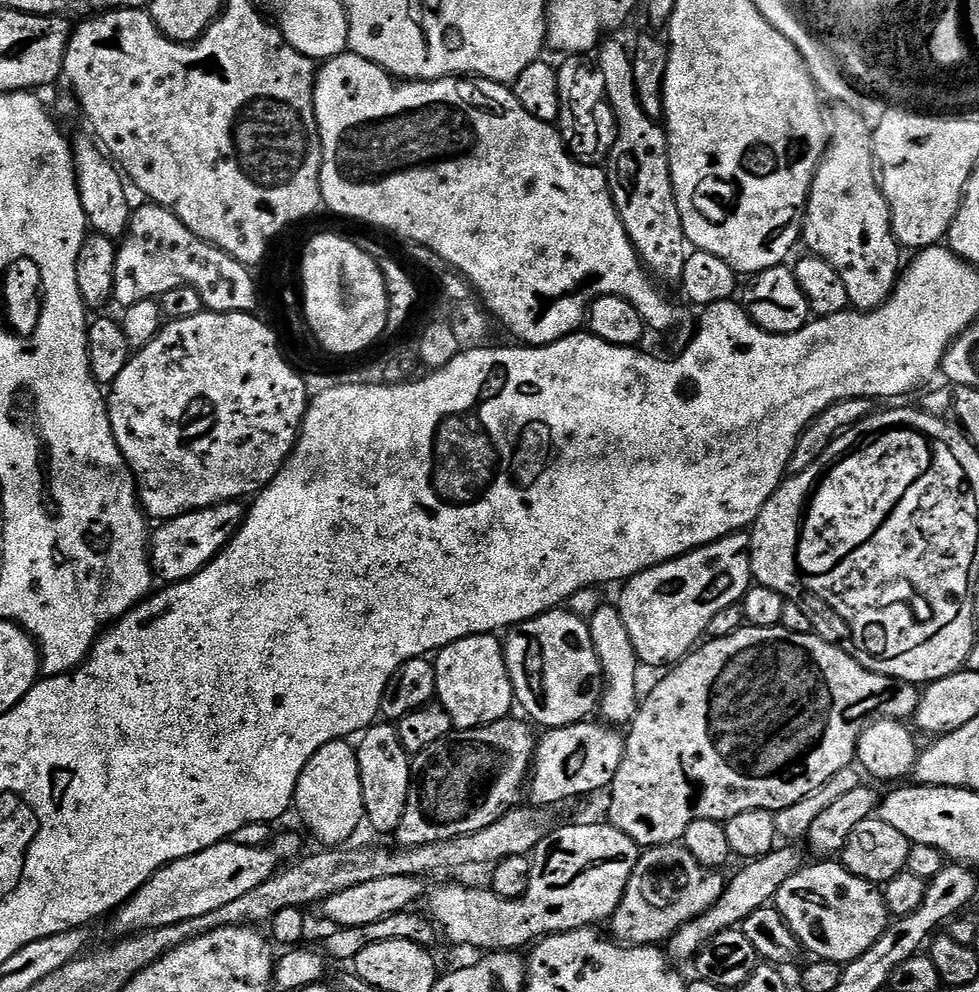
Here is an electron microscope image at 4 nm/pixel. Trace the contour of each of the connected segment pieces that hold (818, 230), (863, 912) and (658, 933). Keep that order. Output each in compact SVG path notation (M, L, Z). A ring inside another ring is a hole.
M844 106L839 111L836 116L836 136L834 132L812 180L802 221L802 244L808 247L805 249L811 255L830 262L830 266L838 270L846 286L849 305L861 312L870 312L880 307L891 295L902 268L902 249L896 243L896 235L892 233L890 206L880 189L876 159L872 153L873 125L867 124L858 113L852 112L856 110L851 107Z
M820 863L824 864L801 867L799 872L786 878L786 882L782 882L782 890L776 892L774 906L782 914L784 923L790 926L792 933L800 940L801 949L805 953L813 952L812 956L817 961L843 966L854 958L862 958L862 954L866 954L866 950L870 950L870 946L874 946L874 942L882 938L890 923L890 913L884 901L884 893L877 885L850 874L844 869L843 863Z
M677 842L675 844L659 844L656 848L645 848L641 851L638 862L634 866L634 872L630 874L630 880L626 882L626 890L622 894L622 902L618 906L618 910L614 910L614 914L610 918L610 925L612 924L611 935L615 937L619 943L627 944L629 946L660 946L665 943L683 924L688 924L689 921L696 919L701 913L708 911L709 908L715 906L718 898L724 893L724 886L726 883L725 877L720 877L719 871L711 868L703 868L698 862L698 858L694 858L684 847L683 843Z

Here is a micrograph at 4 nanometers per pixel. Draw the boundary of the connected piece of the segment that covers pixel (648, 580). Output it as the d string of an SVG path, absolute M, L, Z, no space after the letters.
M734 532L731 536L724 536L720 540L716 540L713 544L703 544L702 547L687 552L685 556L679 556L676 560L664 560L657 562L654 567L642 570L638 575L631 576L623 585L624 588L620 592L620 601L618 607L622 614L622 622L626 622L626 631L630 634L630 642L634 642L634 650L636 651L637 661L641 665L644 664L668 664L664 666L672 666L684 659L689 652L693 651L701 643L702 637L707 633L710 626L710 618L714 618L714 614L718 614L718 610L726 610L726 606L731 604L740 604L748 589L753 587L752 564L748 560L748 550L750 540L744 532Z

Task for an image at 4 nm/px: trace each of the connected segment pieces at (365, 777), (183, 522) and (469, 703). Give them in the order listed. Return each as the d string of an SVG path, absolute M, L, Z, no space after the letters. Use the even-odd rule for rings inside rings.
M377 722L365 728L355 745L358 770L362 778L362 798L367 823L376 832L395 833L406 810L406 798L412 781L412 756L402 746L400 730L395 723Z
M228 500L202 510L184 512L173 520L157 523L150 532L152 571L168 584L189 580L198 574L232 540L236 529L244 521L246 508L240 500Z
M477 634L467 636L458 642L448 644L435 653L436 666L436 700L450 714L453 729L481 728L487 724L493 724L499 720L509 719L511 708L514 708L512 695L512 679L508 673L508 667L504 661L503 643L492 634Z

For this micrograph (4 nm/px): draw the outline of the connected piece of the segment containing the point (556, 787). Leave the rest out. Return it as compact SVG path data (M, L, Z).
M594 721L547 729L539 737L526 788L531 805L550 808L552 804L611 787L625 752L626 738L617 727Z

